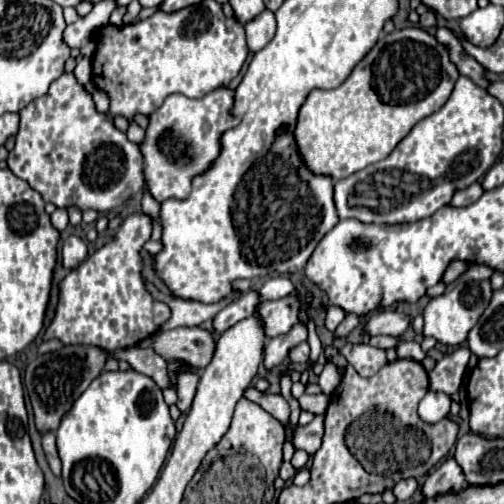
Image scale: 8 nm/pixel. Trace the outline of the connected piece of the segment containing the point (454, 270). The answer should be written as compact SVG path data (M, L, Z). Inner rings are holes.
M454 260L454 262L446 268L446 272L444 272L444 284L452 284L460 274L464 274L464 272L466 272L466 268L468 268L468 264L466 264L466 262Z

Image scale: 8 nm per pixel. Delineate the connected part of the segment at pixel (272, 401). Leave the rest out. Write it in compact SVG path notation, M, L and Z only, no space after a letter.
M248 388L244 392L244 396L256 404L260 404L266 412L270 412L278 422L282 424L288 424L288 418L290 418L290 408L288 408L288 402L278 396L278 394L264 394L264 392L258 392L256 388Z

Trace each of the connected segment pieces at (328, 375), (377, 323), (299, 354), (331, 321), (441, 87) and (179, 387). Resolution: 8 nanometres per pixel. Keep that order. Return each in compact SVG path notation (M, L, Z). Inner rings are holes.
M326 362L322 374L320 374L320 386L322 386L322 392L324 394L332 394L336 390L336 386L340 384L340 372L336 368L336 364L332 362Z
M380 310L366 322L366 332L370 336L386 334L400 338L410 328L410 316L394 310Z
M308 342L298 344L298 346L292 348L290 354L288 354L288 358L290 358L294 364L306 364L306 362L308 362L308 356L310 356L310 346L308 346Z
M330 306L328 314L326 314L326 328L328 328L330 332L334 332L334 330L336 330L336 326L338 326L338 324L344 320L344 316L346 316L346 312L344 312L342 308Z
M412 26L412 28L402 28L402 30L394 30L394 32L386 34L382 40L378 40L378 42L374 44L374 48L364 56L364 60L360 60L360 62L356 64L356 68L352 70L352 74L348 76L348 80L346 80L344 84L340 84L340 86L334 88L334 90L312 90L312 92L310 92L308 100L306 100L304 106L300 108L298 124L296 124L296 130L294 130L302 160L306 162L306 166L308 166L314 174L328 174L332 180L346 178L346 176L350 176L350 174L354 174L354 172L358 172L358 170L362 170L362 168L366 168L366 166L370 166L370 164L374 164L374 162L384 160L384 158L396 148L396 144L414 128L414 124L418 124L420 120L424 120L426 116L430 116L432 112L436 112L436 110L440 110L440 108L444 106L444 102L446 102L448 96L452 94L452 88L454 88L454 84L456 84L456 76L460 76L460 72L458 72L456 64L450 60L448 48L446 48L444 44L440 44L440 42L436 40L436 36L430 34L428 30L422 30L422 28Z
M184 364L180 368L180 372L178 372L178 384L176 384L176 392L178 392L176 406L180 408L182 414L186 414L188 408L192 406L192 398L194 398L196 386L198 386L198 376L192 370L188 370L188 366Z

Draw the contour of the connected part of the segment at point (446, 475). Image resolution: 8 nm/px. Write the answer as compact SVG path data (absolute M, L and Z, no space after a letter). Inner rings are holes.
M454 458L444 460L432 474L428 474L426 482L422 484L424 498L436 498L440 494L458 492L464 486L464 474Z

